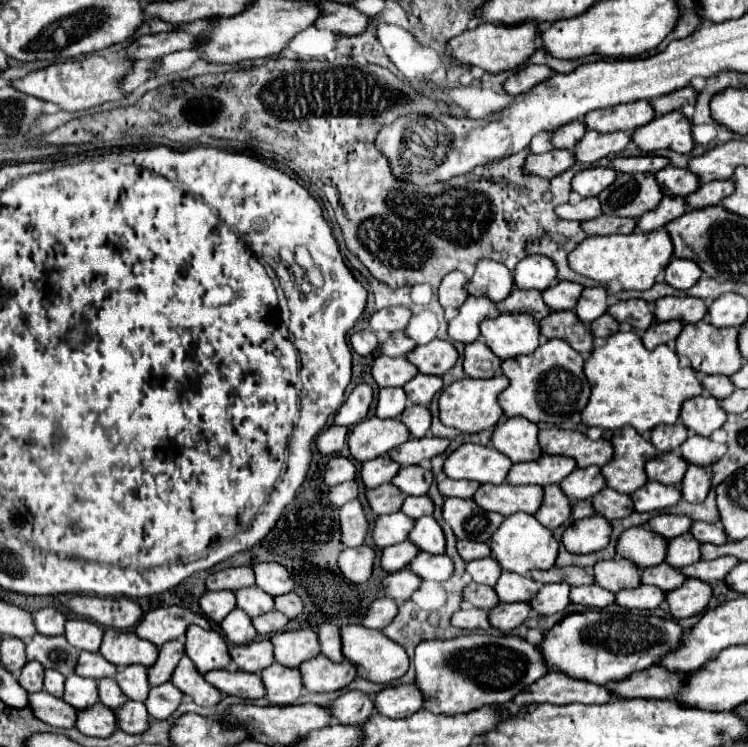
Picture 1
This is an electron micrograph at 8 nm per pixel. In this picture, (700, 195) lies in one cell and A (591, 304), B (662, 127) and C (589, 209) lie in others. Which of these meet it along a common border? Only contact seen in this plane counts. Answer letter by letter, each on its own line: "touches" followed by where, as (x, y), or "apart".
A: apart
B: apart
C: apart

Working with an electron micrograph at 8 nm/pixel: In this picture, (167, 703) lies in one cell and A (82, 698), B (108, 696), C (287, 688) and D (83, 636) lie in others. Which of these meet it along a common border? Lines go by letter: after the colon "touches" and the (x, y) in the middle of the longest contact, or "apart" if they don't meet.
A: apart
B: apart
C: apart
D: apart

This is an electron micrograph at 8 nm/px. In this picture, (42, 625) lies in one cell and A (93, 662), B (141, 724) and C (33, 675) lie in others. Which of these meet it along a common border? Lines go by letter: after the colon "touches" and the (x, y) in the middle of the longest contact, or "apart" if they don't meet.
A: apart
B: apart
C: apart

